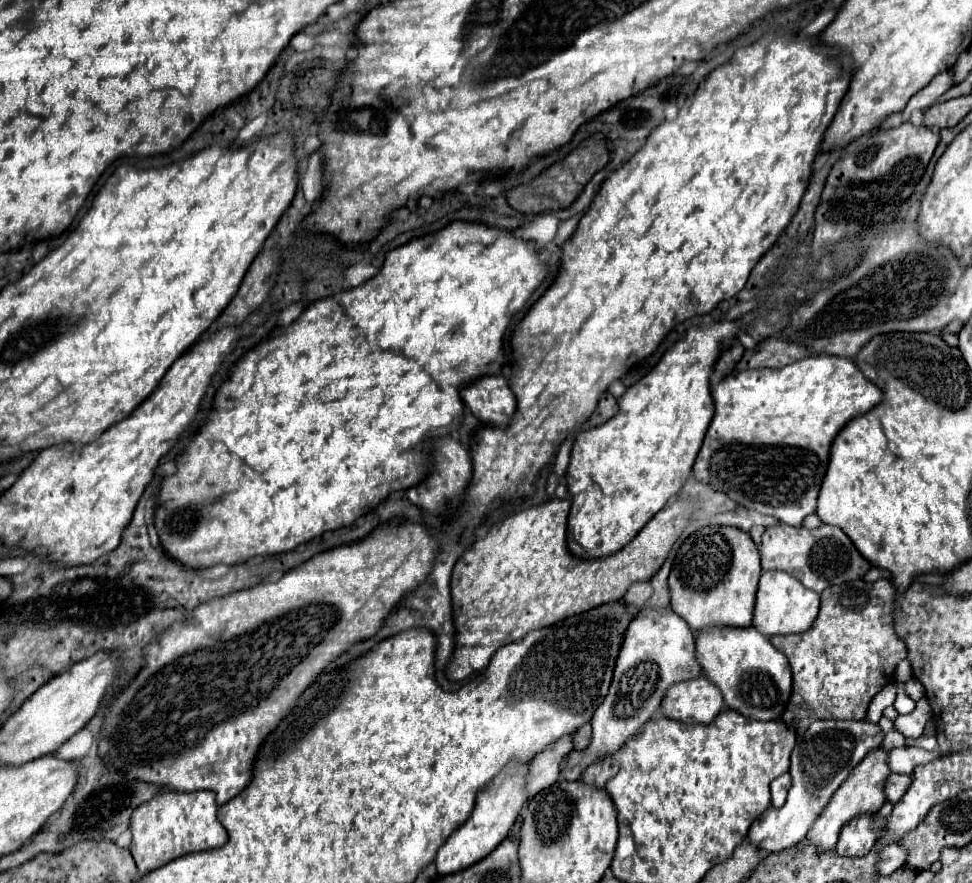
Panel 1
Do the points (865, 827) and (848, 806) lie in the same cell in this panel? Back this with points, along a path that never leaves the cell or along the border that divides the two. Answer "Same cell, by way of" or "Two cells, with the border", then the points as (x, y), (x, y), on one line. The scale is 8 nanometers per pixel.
Two cells, with the border (835, 849), (841, 832), (841, 827), (844, 827), (845, 823), (852, 822), (854, 818), (858, 818), (862, 814), (877, 813)

